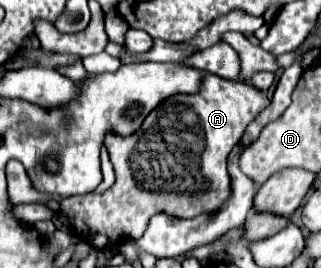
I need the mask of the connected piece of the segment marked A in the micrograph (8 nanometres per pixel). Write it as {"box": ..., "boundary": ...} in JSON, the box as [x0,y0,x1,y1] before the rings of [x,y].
{"box":[59,74,269,250],"boundary":[[[207,74],[197,94],[167,98],[131,136],[107,132],[105,146],[115,168],[115,184],[103,194],[61,200],[59,212],[71,218],[81,240],[99,250],[117,244],[117,238],[139,238],[149,218],[159,212],[177,218],[217,212],[231,196],[227,156],[249,122],[267,106],[269,98],[251,84]]]}

